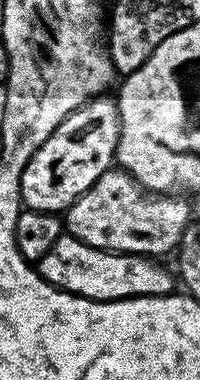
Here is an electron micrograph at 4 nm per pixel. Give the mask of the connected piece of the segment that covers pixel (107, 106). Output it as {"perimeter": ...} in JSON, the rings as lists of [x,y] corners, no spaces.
{"perimeter":[[[109,95],[92,98],[71,111],[39,151],[31,155],[31,163],[27,163],[23,171],[21,199],[24,208],[56,215],[70,209],[75,199],[79,199],[79,195],[83,195],[83,191],[87,191],[91,183],[114,164],[120,126],[117,102]]]}

